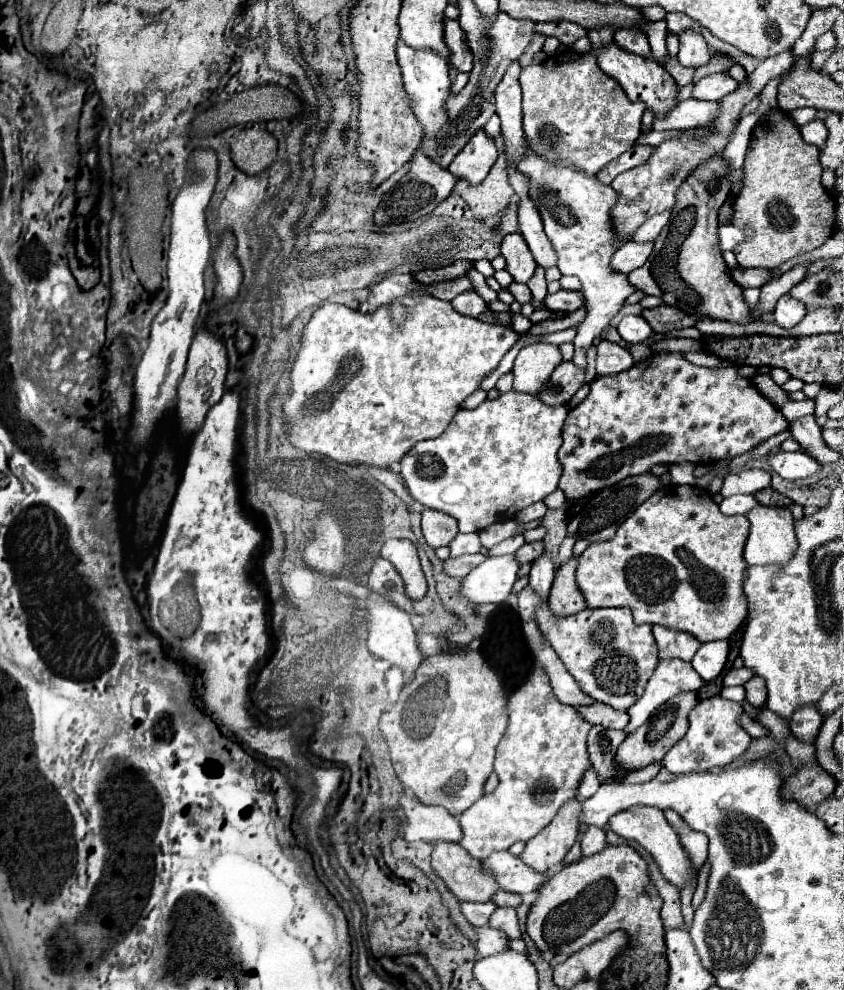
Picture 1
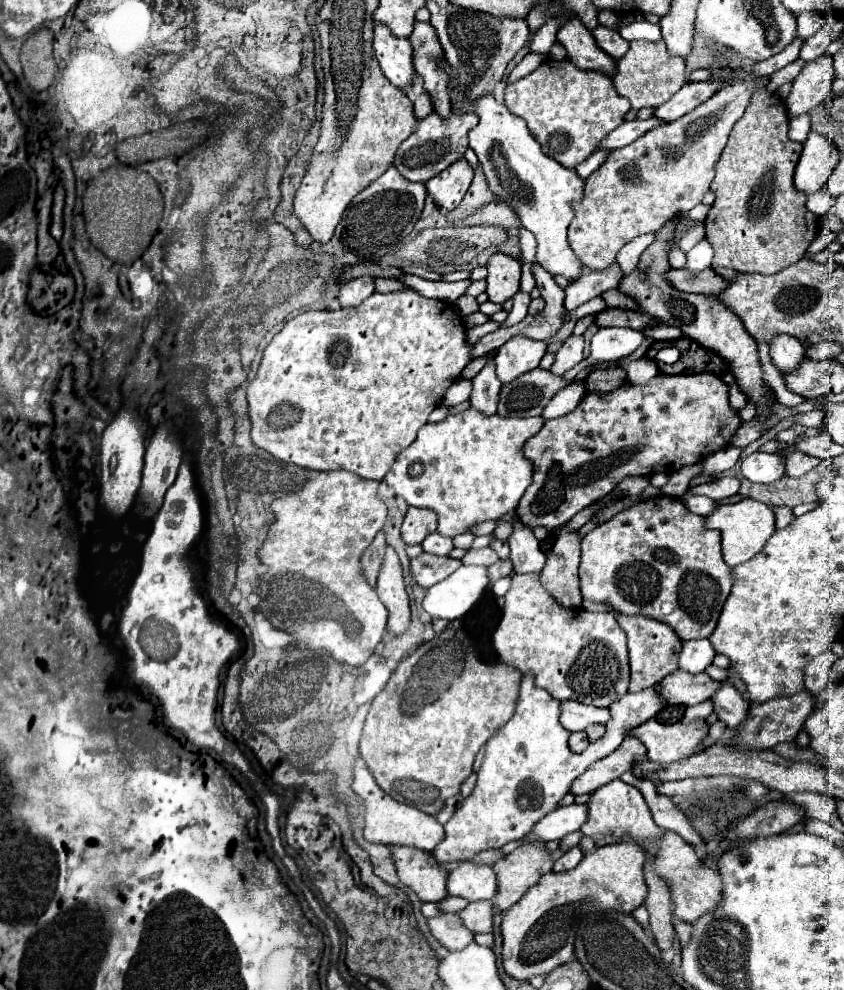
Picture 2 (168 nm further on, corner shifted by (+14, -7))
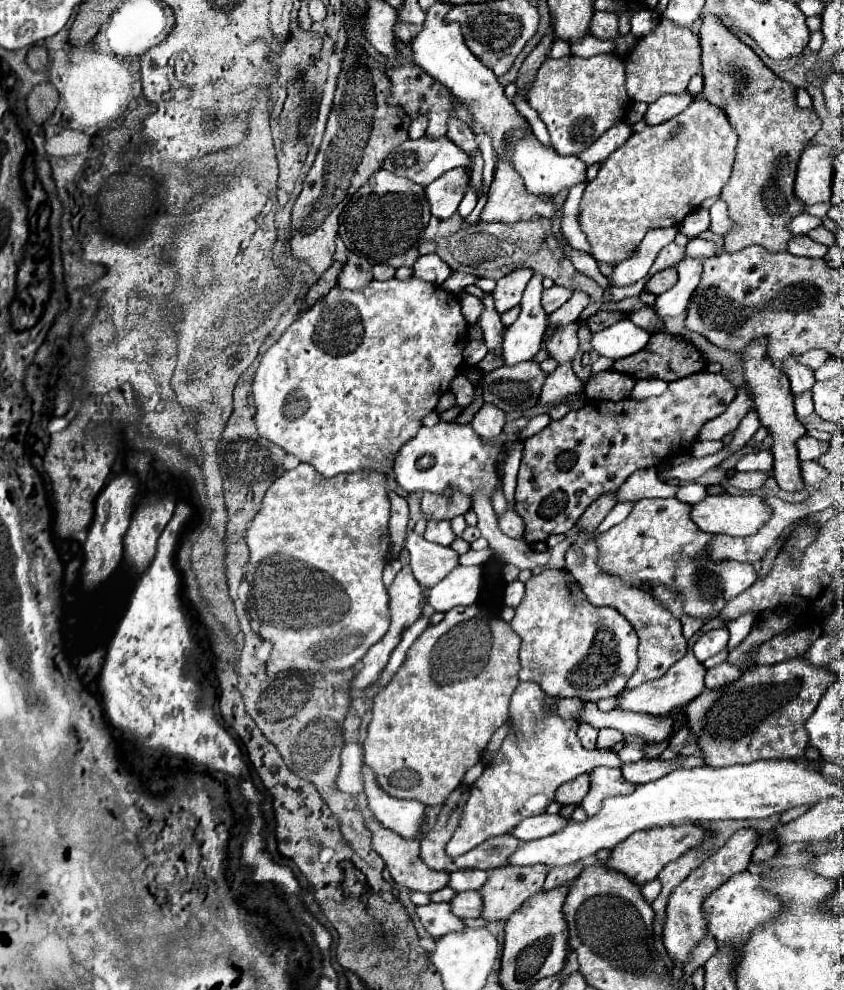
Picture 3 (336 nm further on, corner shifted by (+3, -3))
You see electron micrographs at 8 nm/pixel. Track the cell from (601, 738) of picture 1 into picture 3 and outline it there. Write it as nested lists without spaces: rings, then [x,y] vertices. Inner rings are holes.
[[[579,724],[579,738],[581,738],[581,744],[587,748],[587,750],[593,750],[595,748],[595,740],[597,740],[597,728],[593,728],[591,724]]]

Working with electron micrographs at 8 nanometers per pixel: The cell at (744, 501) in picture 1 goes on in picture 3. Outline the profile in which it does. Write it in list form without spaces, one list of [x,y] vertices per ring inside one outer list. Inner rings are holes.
[[[691,482],[691,484],[685,484],[685,486],[681,484],[679,490],[677,490],[677,494],[675,494],[675,498],[679,498],[685,504],[695,504],[695,502],[703,500],[705,496],[707,496],[705,486],[701,486],[697,482]]]

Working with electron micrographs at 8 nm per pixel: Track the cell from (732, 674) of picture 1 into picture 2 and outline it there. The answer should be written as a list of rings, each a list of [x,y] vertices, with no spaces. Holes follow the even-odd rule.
[[[676,670],[672,676],[660,682],[660,692],[668,704],[694,706],[712,698],[720,686],[722,684],[718,680],[712,680],[706,672],[692,676],[684,674],[682,670]]]

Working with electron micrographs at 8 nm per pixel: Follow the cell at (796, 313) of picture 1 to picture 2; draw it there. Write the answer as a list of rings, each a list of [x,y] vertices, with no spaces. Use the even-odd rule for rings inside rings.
[[[778,334],[772,338],[770,356],[772,356],[774,366],[782,374],[792,372],[798,366],[800,358],[804,358],[804,354],[806,354],[806,348],[796,338],[792,338],[790,334]]]

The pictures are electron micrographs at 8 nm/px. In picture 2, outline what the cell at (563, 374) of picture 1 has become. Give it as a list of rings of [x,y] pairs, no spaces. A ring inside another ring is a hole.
[[[536,368],[516,382],[502,386],[498,414],[502,416],[540,416],[546,404],[556,396],[568,382],[564,376],[556,376],[550,370]]]

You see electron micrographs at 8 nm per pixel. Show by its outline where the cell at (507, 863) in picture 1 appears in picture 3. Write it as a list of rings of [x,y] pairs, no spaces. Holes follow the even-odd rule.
[[[473,868],[455,870],[455,872],[451,872],[449,888],[453,888],[455,892],[479,890],[485,880],[487,880],[487,872],[483,872],[483,870],[473,870]]]

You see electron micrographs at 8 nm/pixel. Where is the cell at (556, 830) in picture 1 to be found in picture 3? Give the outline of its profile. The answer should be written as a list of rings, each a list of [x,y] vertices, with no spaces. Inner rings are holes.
[[[507,866],[489,872],[487,882],[479,890],[483,898],[481,918],[487,922],[505,922],[527,898],[543,888],[547,866],[523,866],[519,870],[507,870]]]

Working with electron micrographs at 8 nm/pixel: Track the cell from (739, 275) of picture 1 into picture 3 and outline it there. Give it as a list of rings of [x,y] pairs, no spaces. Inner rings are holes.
[[[665,268],[665,270],[653,274],[653,276],[647,280],[647,284],[645,284],[643,290],[659,296],[659,294],[663,294],[665,290],[669,290],[669,288],[675,284],[675,278],[677,278],[677,270],[675,270],[675,268]]]

